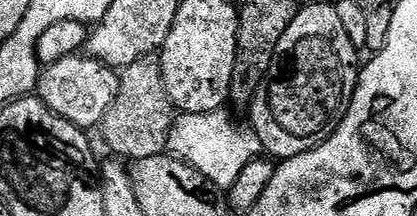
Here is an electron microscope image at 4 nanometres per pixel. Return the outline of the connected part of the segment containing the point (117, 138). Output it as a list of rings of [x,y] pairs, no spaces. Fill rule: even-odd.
[[[155,54],[142,56],[137,62],[122,69],[119,89],[115,92],[101,125],[104,142],[116,152],[112,153],[127,162],[164,155],[167,152],[172,121],[173,109],[163,85],[160,57]]]

